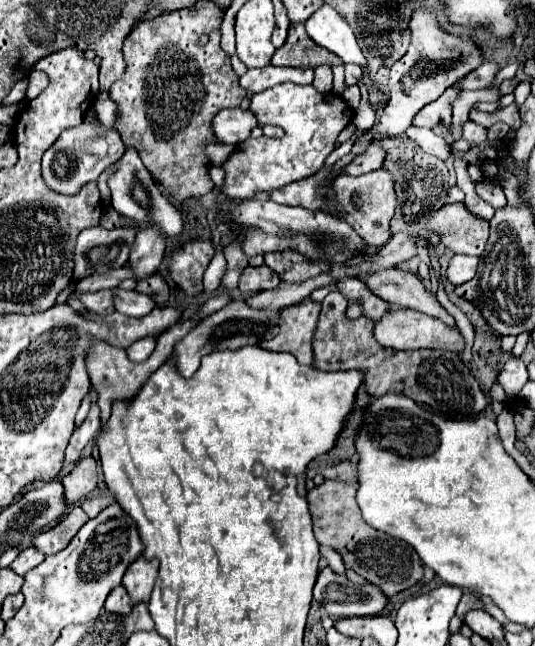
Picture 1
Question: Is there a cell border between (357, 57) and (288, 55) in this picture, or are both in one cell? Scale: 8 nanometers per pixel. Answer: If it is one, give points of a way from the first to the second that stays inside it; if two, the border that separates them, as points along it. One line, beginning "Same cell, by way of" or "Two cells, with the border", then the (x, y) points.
Two cells, with the border (304, 24), (310, 39), (316, 45), (335, 53), (343, 61), (343, 64)

